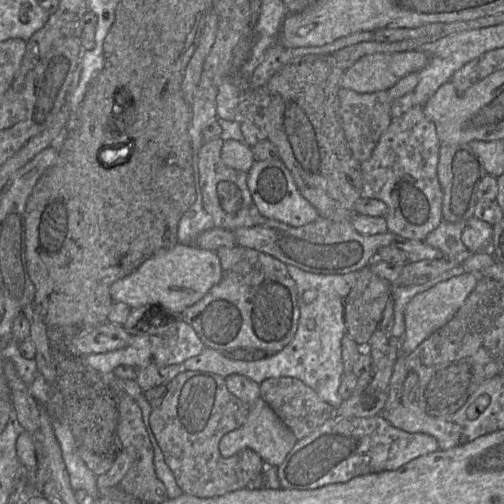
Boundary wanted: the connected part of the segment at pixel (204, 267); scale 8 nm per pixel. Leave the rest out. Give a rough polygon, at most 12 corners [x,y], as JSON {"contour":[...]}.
{"contour":[[178,242],[110,287],[113,302],[180,314],[221,277],[215,251]]}

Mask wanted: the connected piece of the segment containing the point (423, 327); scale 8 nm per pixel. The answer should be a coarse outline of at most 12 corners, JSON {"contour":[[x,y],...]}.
{"contour":[[468,272],[415,295],[401,353],[445,326],[476,287]]}

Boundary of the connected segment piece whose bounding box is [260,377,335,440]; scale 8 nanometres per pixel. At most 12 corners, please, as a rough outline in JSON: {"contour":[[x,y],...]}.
{"contour":[[298,378],[266,379],[260,395],[298,440],[335,409]]}

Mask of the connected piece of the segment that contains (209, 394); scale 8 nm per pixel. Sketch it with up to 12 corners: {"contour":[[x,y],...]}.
{"contour":[[184,370],[150,425],[183,493],[249,487],[266,468],[223,436],[251,407],[214,373]]}

